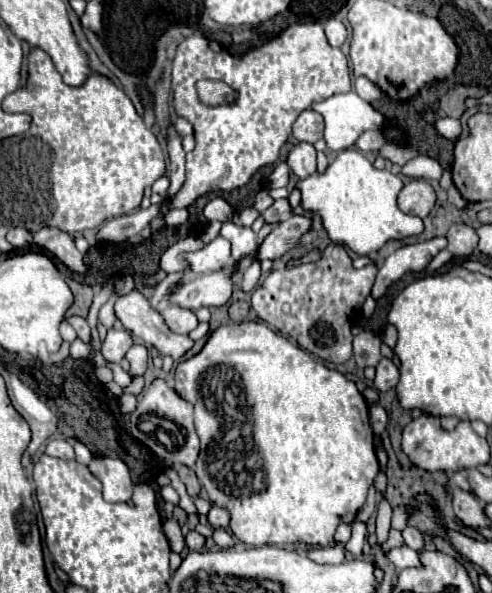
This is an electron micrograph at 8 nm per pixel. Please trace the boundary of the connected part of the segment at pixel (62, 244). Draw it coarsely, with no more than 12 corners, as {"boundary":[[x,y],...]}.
{"boundary":[[55,227],[33,233],[31,243],[75,273],[87,271],[73,239]]}

